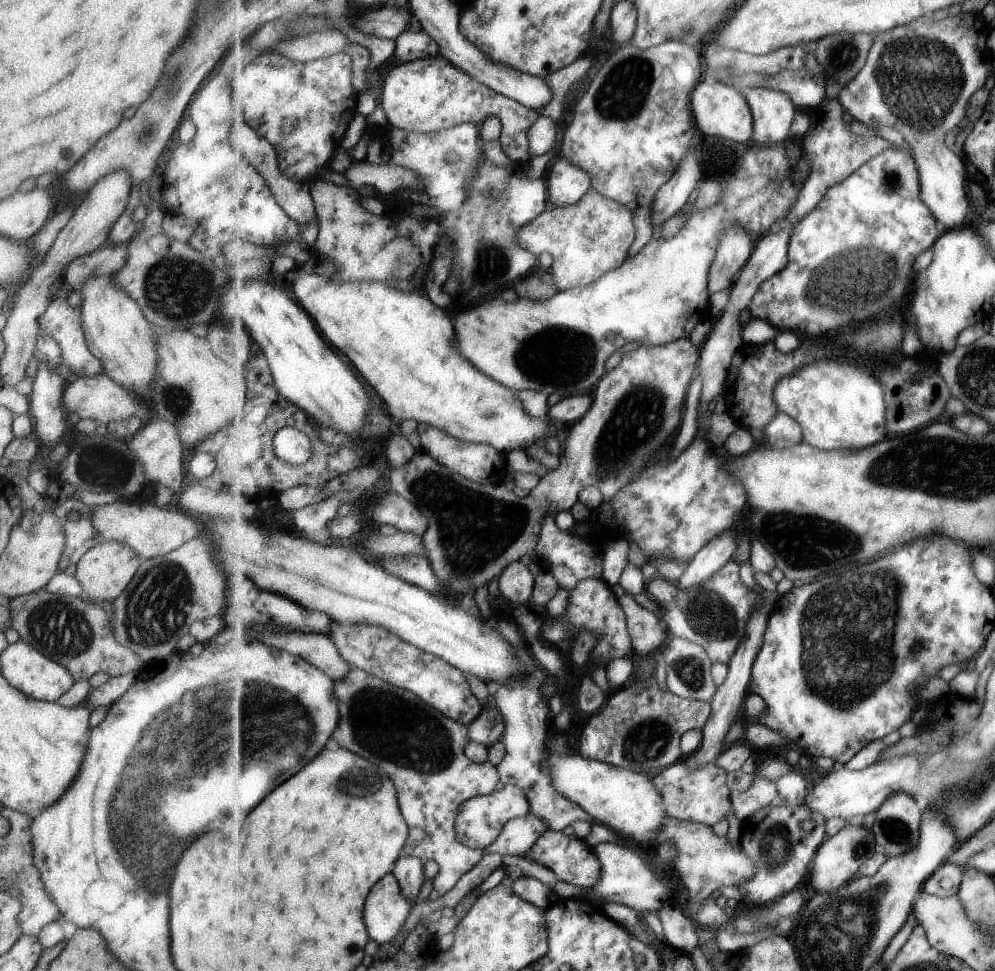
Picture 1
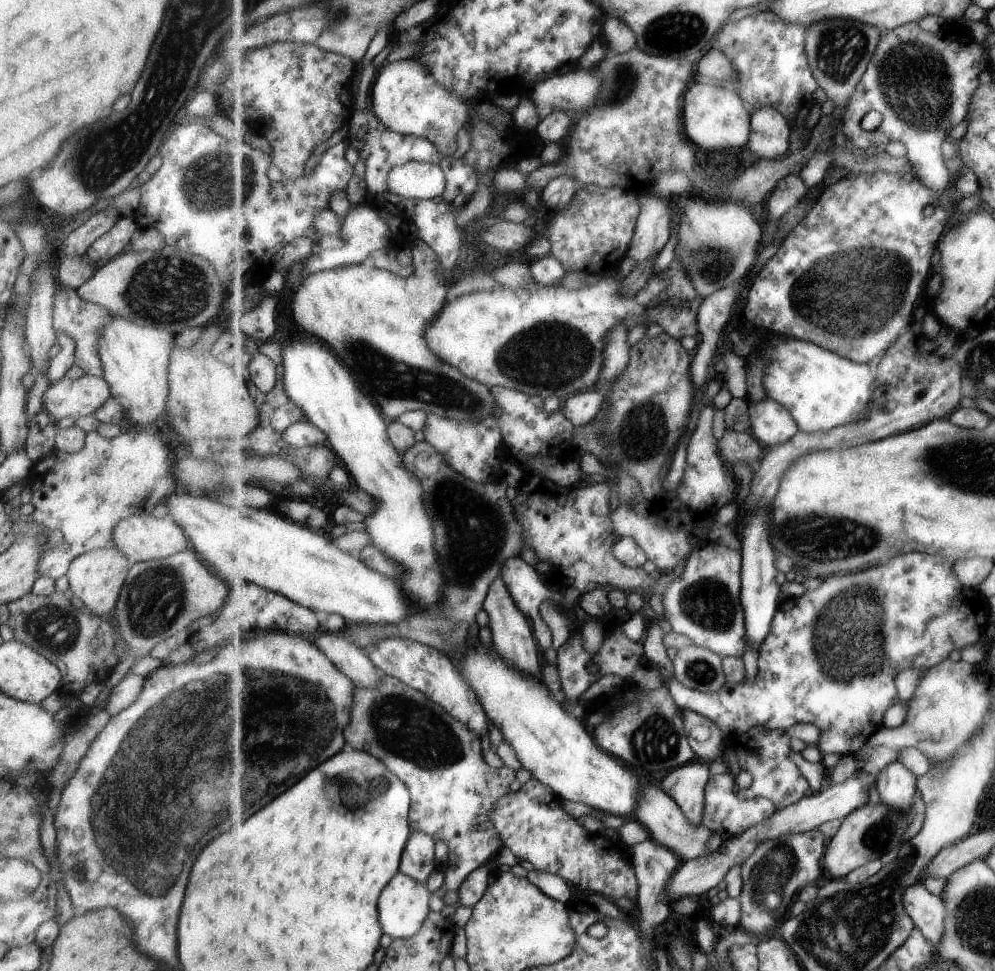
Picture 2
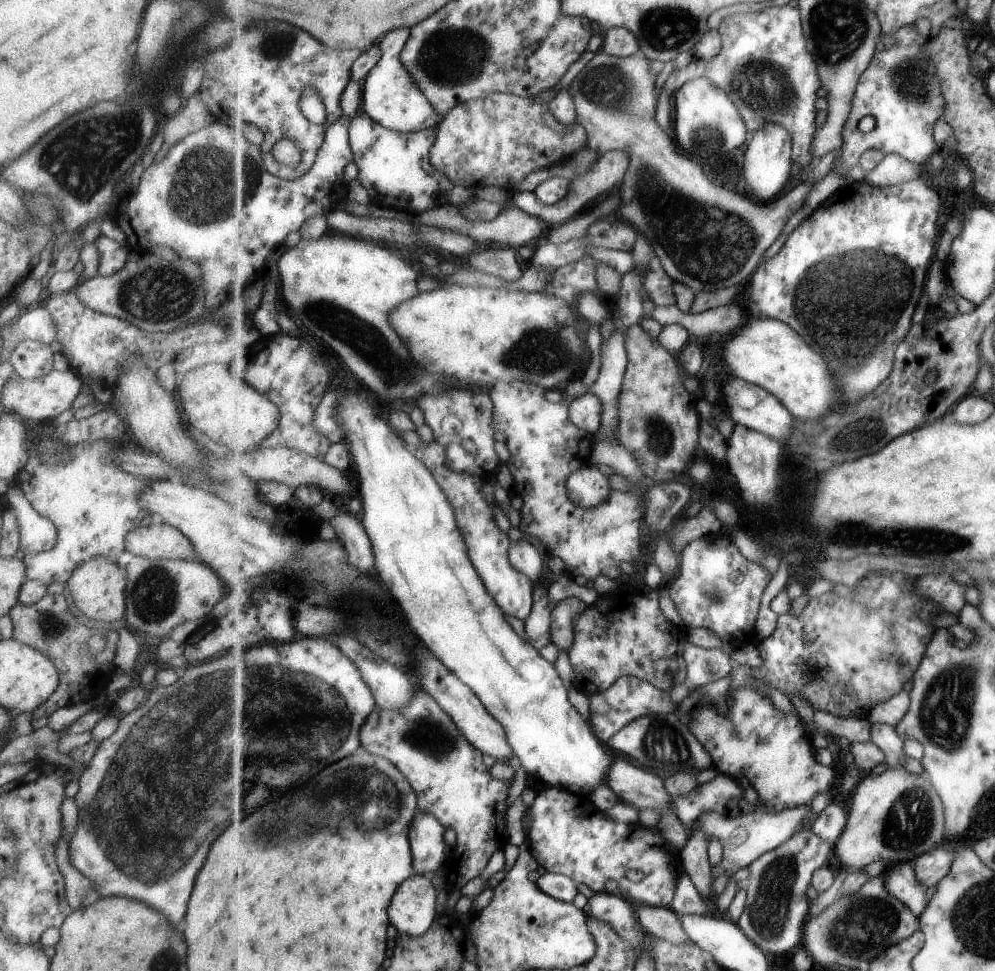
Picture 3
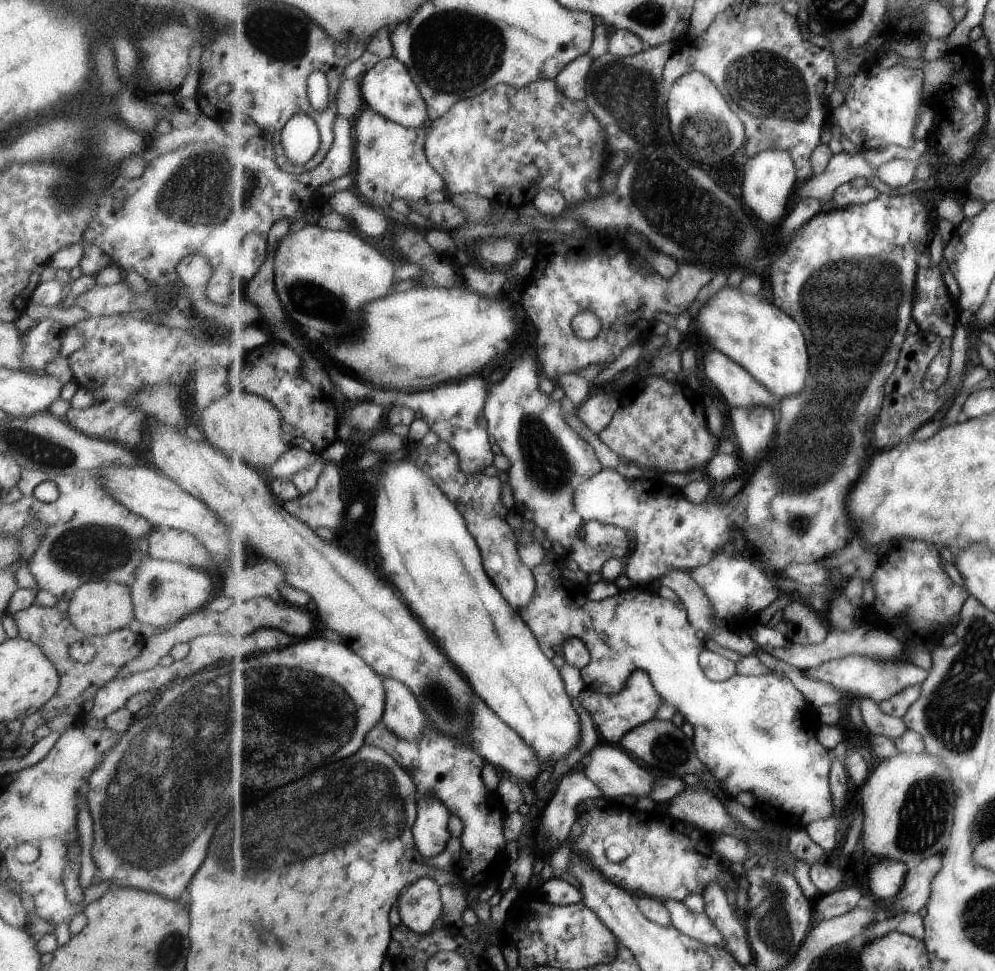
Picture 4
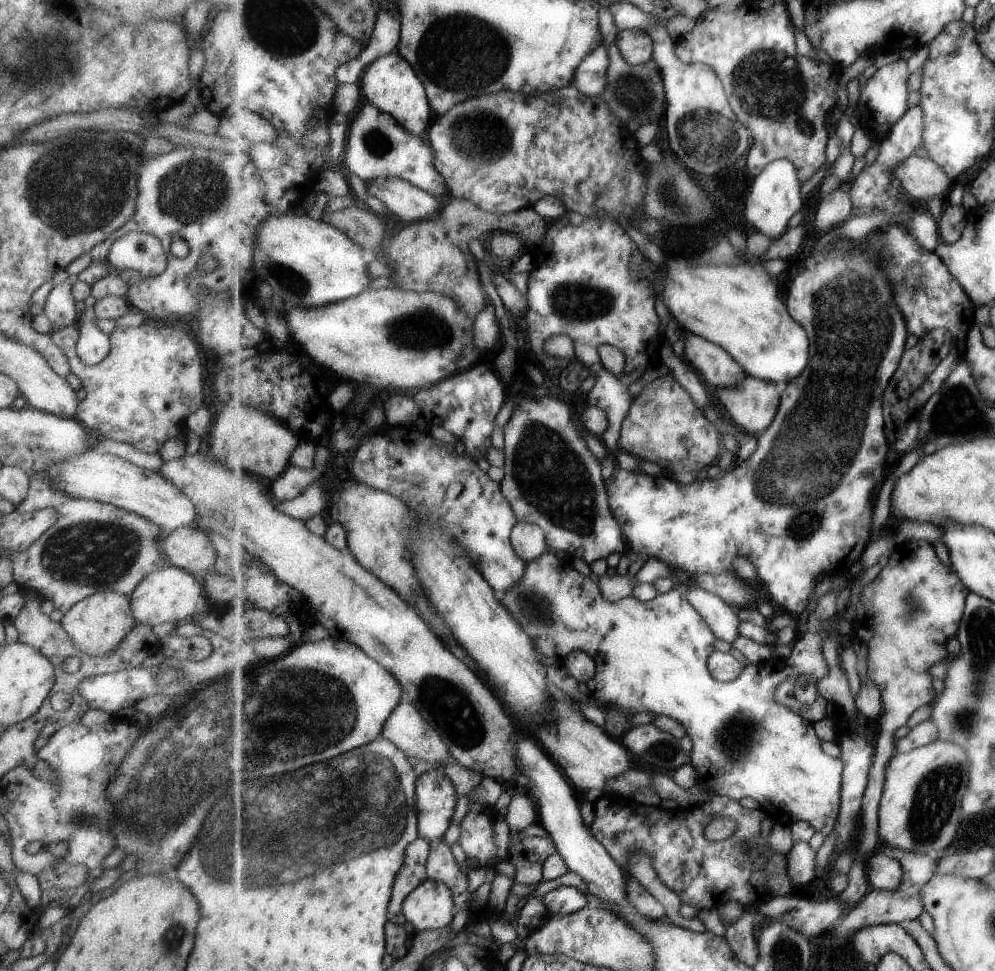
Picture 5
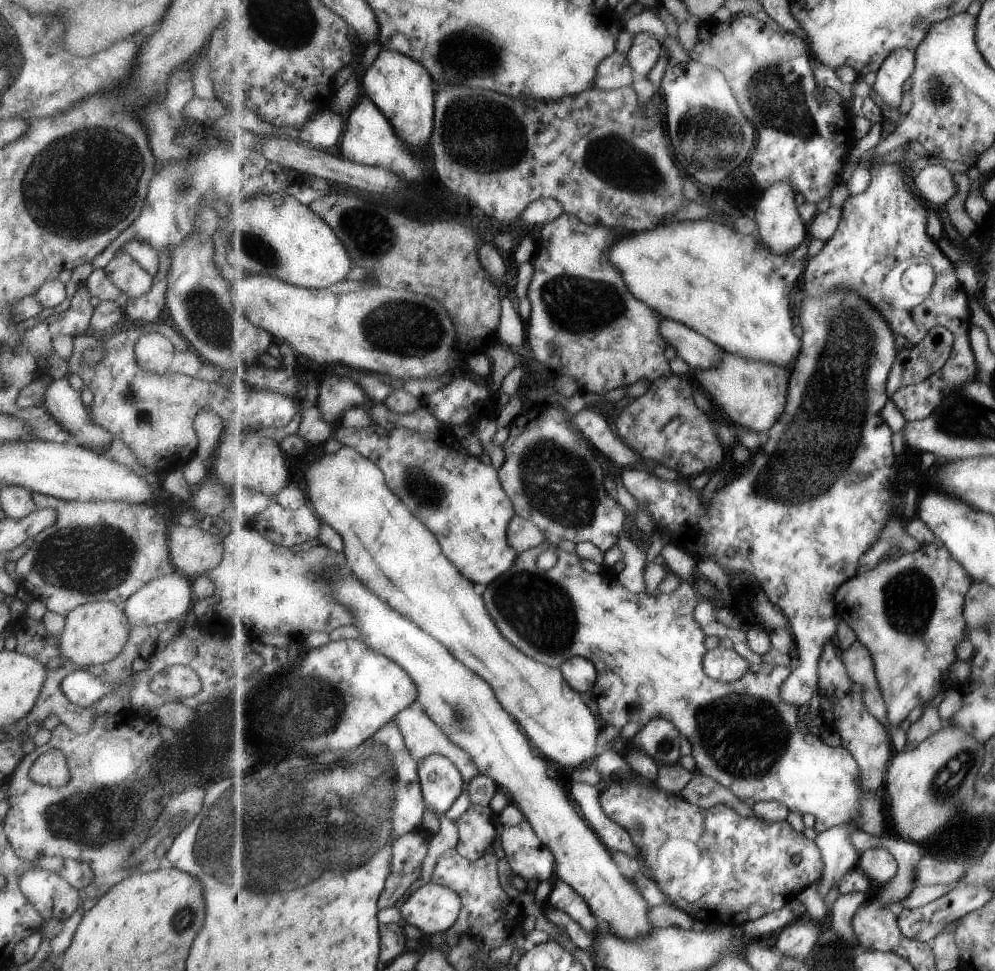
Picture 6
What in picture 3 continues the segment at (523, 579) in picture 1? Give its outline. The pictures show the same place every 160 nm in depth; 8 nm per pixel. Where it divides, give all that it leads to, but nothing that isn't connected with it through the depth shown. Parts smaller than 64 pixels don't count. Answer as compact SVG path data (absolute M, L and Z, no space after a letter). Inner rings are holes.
M514 536L510 553L510 561L521 571L523 571L534 582L539 584L538 578L543 570L543 558L539 550L529 542L526 536Z

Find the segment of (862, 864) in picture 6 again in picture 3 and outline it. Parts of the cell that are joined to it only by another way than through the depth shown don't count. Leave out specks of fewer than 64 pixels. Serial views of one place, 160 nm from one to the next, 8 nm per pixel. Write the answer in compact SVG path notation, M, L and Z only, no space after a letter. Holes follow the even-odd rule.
M908 862L897 863L885 873L885 884L888 891L900 901L903 901L918 917L926 909L925 888L917 880L914 864Z

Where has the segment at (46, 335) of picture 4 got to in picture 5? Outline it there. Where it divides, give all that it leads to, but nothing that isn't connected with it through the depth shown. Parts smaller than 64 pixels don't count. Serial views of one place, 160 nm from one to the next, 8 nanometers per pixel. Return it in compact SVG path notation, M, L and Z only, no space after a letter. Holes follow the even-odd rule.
M67 280L51 287L47 293L42 313L52 323L54 330L73 325L77 316L72 297L72 286Z

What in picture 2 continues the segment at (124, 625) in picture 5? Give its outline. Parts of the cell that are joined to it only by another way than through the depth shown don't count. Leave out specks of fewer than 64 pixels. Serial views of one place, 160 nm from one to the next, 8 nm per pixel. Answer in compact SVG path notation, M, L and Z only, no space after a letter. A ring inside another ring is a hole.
M116 547L88 551L73 558L69 564L66 573L69 589L92 614L110 619L129 568L129 562Z

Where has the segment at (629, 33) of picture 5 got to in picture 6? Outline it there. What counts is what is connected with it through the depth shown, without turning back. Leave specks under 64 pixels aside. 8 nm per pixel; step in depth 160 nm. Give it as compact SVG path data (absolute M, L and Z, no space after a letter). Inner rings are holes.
M640 32L634 36L632 47L627 53L629 64L639 78L645 78L661 56L662 45L657 36Z

